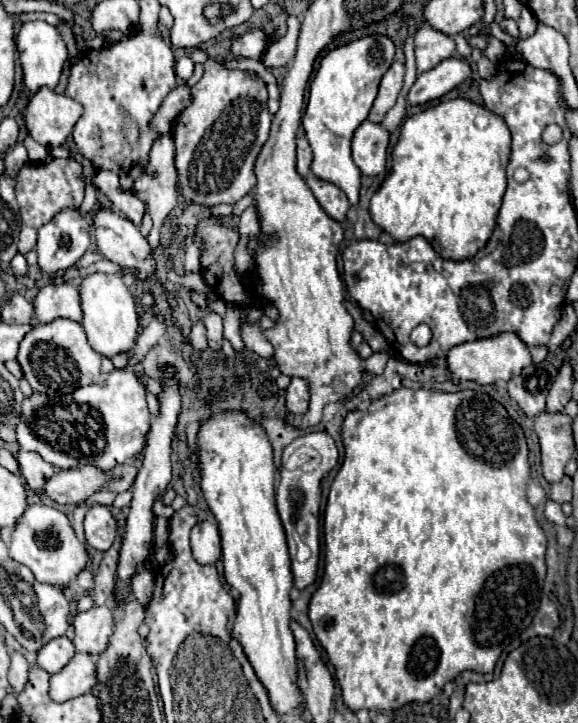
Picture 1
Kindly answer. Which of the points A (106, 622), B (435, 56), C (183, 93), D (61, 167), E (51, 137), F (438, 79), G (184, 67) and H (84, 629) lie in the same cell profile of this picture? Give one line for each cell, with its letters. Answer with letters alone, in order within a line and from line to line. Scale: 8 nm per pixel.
A H
B
C
D
E
F
G

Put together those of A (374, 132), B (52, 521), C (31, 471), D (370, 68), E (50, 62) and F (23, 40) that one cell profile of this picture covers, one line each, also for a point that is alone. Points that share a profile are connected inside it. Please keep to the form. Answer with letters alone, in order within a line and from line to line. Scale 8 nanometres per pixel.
A
B
C
D
E F

